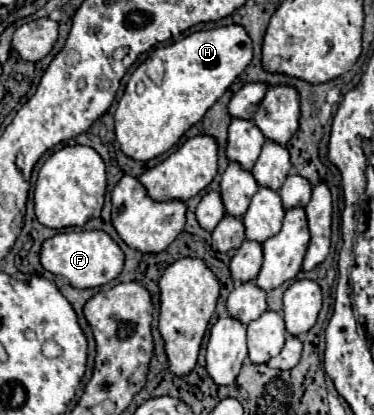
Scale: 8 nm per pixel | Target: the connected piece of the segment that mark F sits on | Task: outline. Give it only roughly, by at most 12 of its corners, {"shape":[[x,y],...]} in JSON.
{"shape":[[102,230],[60,232],[40,264],[72,288],[100,288],[124,254]]}

